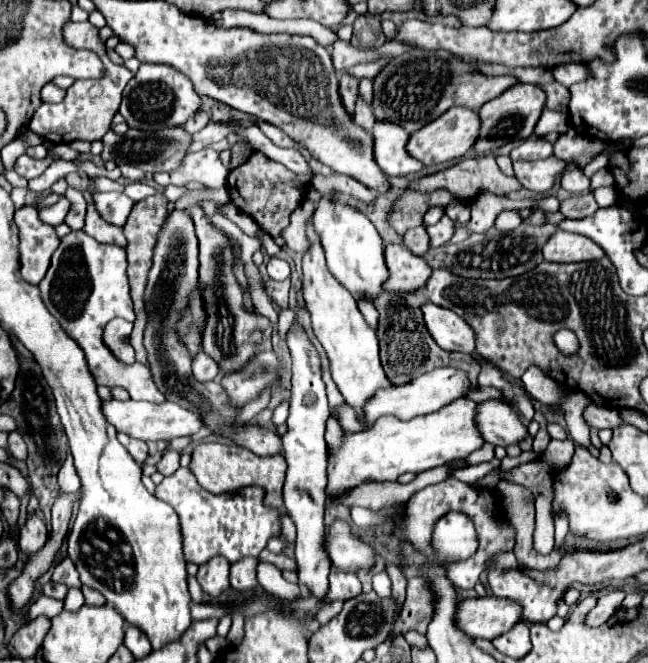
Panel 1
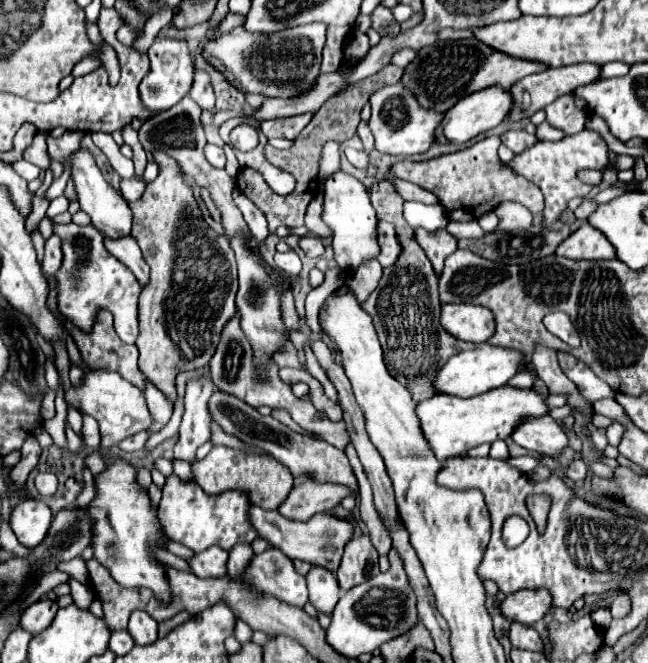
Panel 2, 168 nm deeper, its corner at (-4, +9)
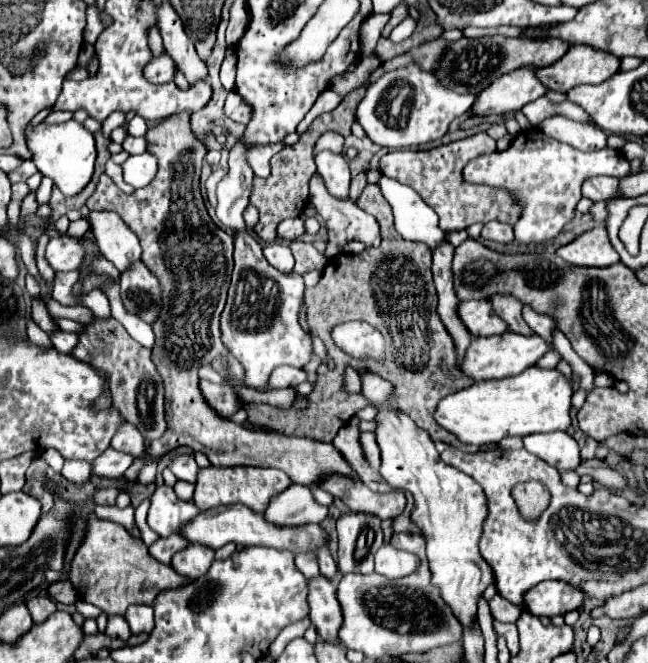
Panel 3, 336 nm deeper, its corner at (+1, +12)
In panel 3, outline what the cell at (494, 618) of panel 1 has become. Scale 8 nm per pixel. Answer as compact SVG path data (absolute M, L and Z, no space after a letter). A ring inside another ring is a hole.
M547 580L531 588L525 596L525 606L535 616L557 616L567 614L571 610L581 610L585 604L585 594L579 592L573 584Z

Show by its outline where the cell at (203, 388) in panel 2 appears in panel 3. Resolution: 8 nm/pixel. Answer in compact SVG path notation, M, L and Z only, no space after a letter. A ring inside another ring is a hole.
M181 454L181 456L175 456L175 458L171 460L169 468L171 468L171 472L175 474L175 478L177 478L177 480L187 480L187 482L195 484L199 466L197 466L197 462L195 462L195 458L193 458L191 454Z

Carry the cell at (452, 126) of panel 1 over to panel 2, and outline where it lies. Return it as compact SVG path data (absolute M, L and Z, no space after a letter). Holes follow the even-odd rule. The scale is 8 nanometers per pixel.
M488 87L488 89L476 91L476 93L460 99L452 109L446 111L444 119L440 121L440 127L436 127L436 131L434 131L434 141L436 143L454 143L454 145L466 143L472 137L502 123L504 117L508 115L510 107L512 107L512 97L508 91L504 91L500 87Z

